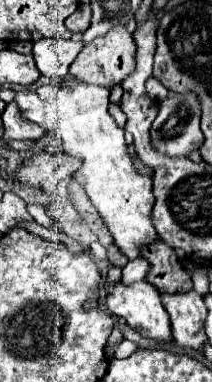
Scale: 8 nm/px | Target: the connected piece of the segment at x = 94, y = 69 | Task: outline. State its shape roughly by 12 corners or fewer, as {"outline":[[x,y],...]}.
{"outline":[[114,27],[70,65],[78,81],[112,89],[136,67],[132,33]]}

